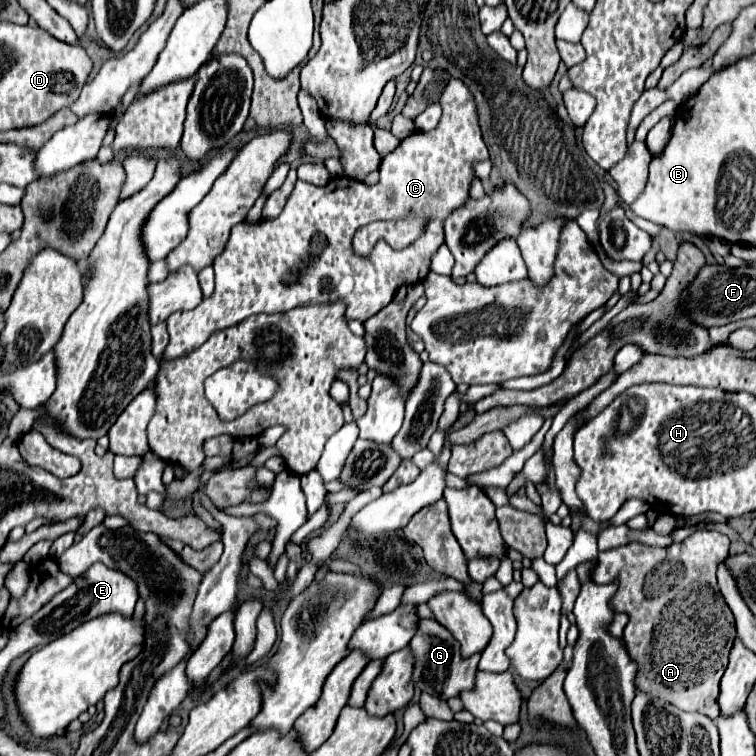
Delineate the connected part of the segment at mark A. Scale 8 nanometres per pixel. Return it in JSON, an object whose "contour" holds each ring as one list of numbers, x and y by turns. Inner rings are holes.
{"contour":[[698,528,684,542,668,548,656,548,640,542,630,542,598,554,598,564,592,570,592,582,612,584,618,582,618,590,610,600,614,612,626,612,628,624,624,628,626,648,630,658,638,664,636,686,650,696,662,698,686,712,702,712,716,720,720,716,718,694,720,678,728,664,728,652,736,638,736,626,728,604,724,602,716,584,716,566,728,556,730,540,718,530]]}

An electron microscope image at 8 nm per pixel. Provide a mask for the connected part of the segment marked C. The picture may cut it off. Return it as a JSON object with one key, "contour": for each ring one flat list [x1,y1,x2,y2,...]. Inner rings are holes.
{"contour":[[452,78,442,94,442,120,436,130,432,132,414,132,400,146,390,152,380,164,380,182,374,186,366,186,364,182,350,180,346,176,332,178,326,186,314,186,308,182,298,180,294,186,292,196,288,198,286,208,276,220,258,220,256,224,240,222,232,228,232,236,226,244,226,250,214,260,216,272,216,290,210,298,204,298,194,310,188,312,174,312,168,322,170,342,164,350,166,360,180,358,192,350,196,350,204,340,208,340,214,332,234,326,248,316,254,314,278,314,288,312,298,306,310,304,328,304,340,300,338,282,342,276,354,278,354,290,344,298,346,302,346,316,350,320,368,320,378,314,384,306,388,306,400,286,422,282,430,272,430,258,436,250,444,244,444,228,442,222,448,214,452,214,460,202,468,198,470,182,476,178,472,166,476,162,488,160,488,148,482,140,482,132,478,126,476,104,462,80],[406,214,418,214,428,220,424,236,420,236,414,244,406,250,393,250,384,240,380,240,372,250,370,256,358,256,352,250,352,236,358,228,366,226,374,220,398,220]]}

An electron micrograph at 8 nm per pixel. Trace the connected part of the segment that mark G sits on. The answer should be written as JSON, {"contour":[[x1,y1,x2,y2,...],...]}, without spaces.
{"contour":[[420,620,418,632,410,640,410,648,412,648,412,654,416,658,412,680,416,682,416,686,422,692,428,692,428,694,438,696,442,700,448,700,452,696,460,696,464,690,472,690,474,688,480,654,474,654,472,658,464,660,460,656,460,644,436,620]]}

